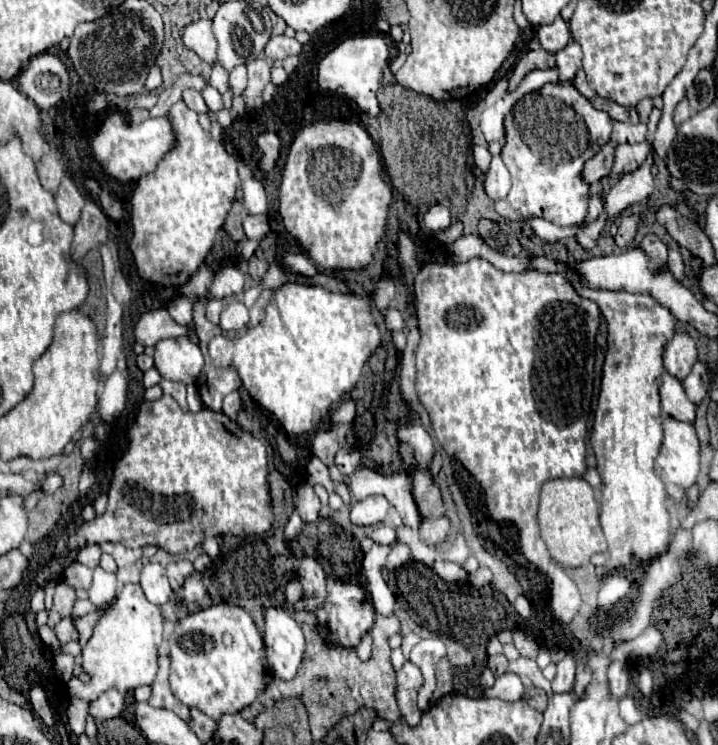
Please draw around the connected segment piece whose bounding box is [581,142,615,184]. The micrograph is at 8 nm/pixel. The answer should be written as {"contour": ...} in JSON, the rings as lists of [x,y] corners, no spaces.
{"contour":[[[607,142],[591,160],[585,162],[583,172],[581,172],[581,178],[583,178],[587,184],[595,184],[595,182],[599,182],[603,176],[607,176],[607,172],[611,170],[613,150],[615,150],[613,142]]]}

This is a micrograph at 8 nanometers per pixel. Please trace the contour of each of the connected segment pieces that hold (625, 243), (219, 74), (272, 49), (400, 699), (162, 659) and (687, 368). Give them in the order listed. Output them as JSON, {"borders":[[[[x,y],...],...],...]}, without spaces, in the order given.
{"borders":[[[[625,216],[619,220],[619,230],[617,230],[617,236],[615,236],[615,244],[621,248],[621,250],[627,250],[631,248],[633,240],[635,240],[635,234],[637,234],[637,216]]],[[[219,62],[213,64],[213,72],[211,72],[211,78],[209,78],[208,82],[213,84],[221,94],[224,94],[228,89],[229,74],[227,74],[227,70],[221,68]]],[[[285,34],[273,36],[265,46],[265,56],[273,60],[285,60],[287,56],[299,54],[299,52],[301,52],[301,44],[295,38],[289,38]]],[[[409,660],[403,664],[403,668],[397,672],[397,706],[401,710],[403,722],[407,726],[417,726],[421,722],[423,712],[417,706],[417,690],[423,684],[421,670],[411,664]]],[[[161,654],[159,656],[159,672],[157,672],[157,678],[153,682],[153,694],[149,698],[149,704],[155,706],[155,708],[165,708],[165,710],[171,710],[175,712],[179,718],[183,720],[191,720],[191,714],[189,714],[189,708],[185,704],[181,704],[171,688],[169,688],[169,656]]],[[[675,334],[665,348],[663,354],[663,362],[665,362],[665,370],[683,380],[689,376],[693,364],[697,362],[697,348],[695,342],[691,340],[689,334]]]]}

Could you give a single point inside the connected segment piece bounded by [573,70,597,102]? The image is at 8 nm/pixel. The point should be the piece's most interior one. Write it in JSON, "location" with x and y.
{"location":[580,82]}

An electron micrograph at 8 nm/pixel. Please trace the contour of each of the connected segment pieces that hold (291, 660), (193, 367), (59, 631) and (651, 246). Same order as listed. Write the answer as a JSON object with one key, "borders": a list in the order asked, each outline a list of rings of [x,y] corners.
{"borders":[[[[269,606],[265,616],[265,646],[267,662],[273,674],[281,680],[291,680],[297,674],[305,652],[305,638],[299,624],[281,608]]],[[[189,338],[161,340],[155,346],[153,360],[155,368],[165,380],[175,380],[185,384],[191,384],[203,368],[203,354],[199,346],[195,346]]],[[[63,618],[63,620],[55,626],[55,634],[57,634],[57,638],[59,638],[61,644],[71,642],[71,638],[73,638],[73,630],[75,630],[75,626],[73,626],[71,618]]],[[[647,234],[641,240],[641,248],[647,248],[647,252],[651,252],[651,256],[659,256],[659,260],[667,258],[667,248],[655,234]]]]}

